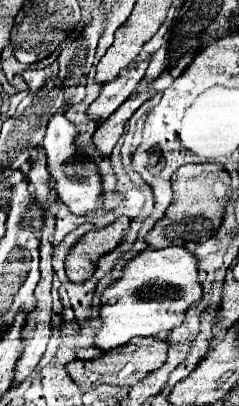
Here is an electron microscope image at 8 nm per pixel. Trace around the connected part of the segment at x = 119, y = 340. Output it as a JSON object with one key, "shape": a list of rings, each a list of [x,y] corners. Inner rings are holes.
{"shape":[[[182,246],[162,250],[144,248],[134,258],[126,260],[120,278],[110,284],[100,298],[100,328],[94,334],[94,346],[112,350],[128,344],[134,336],[156,336],[182,324],[184,312],[202,296],[196,276],[196,258]]]}

